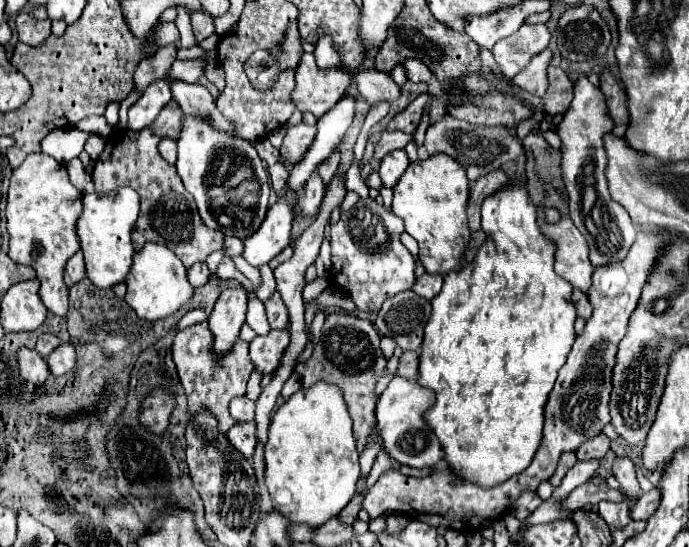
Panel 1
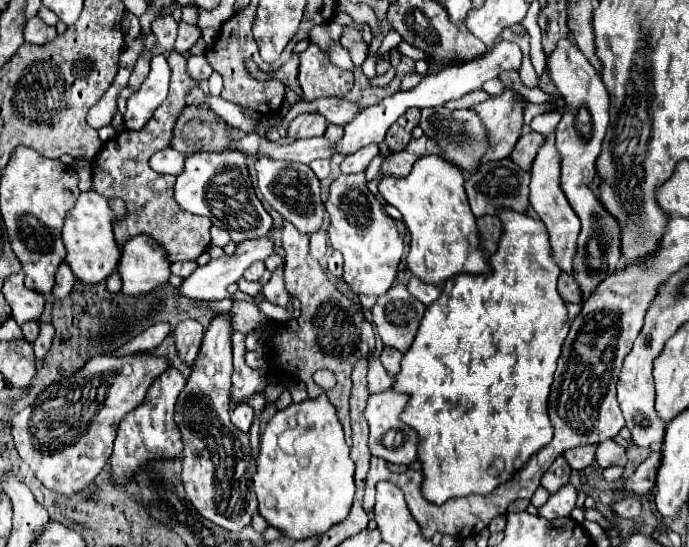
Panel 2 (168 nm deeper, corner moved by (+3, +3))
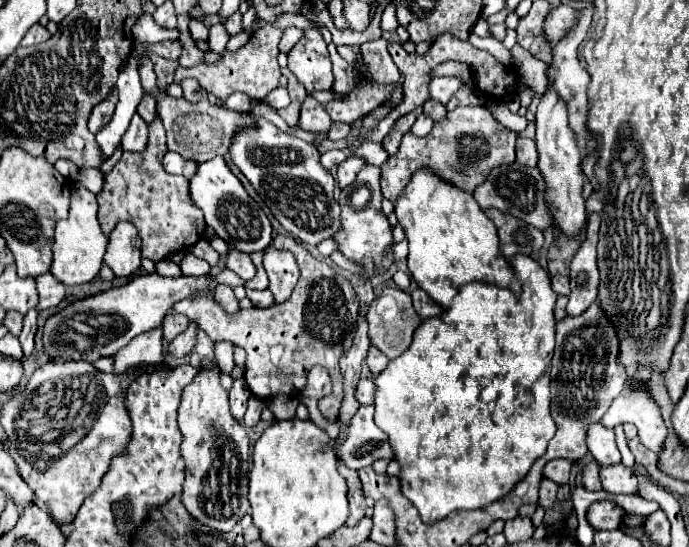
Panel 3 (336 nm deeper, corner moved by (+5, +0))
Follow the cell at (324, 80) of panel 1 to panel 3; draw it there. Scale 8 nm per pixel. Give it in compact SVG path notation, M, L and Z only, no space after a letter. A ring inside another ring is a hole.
M305 30L301 42L297 42L289 52L289 70L305 86L305 90L331 90L333 88L333 70L327 44L317 30Z

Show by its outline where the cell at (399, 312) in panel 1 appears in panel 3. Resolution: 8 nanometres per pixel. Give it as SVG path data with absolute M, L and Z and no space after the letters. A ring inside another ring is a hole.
M391 286L391 288L383 288L383 292L371 302L369 312L367 312L367 322L369 322L371 344L393 360L409 348L413 332L421 324L421 318L419 318L419 314L415 314L415 308L411 304L411 296L405 290Z

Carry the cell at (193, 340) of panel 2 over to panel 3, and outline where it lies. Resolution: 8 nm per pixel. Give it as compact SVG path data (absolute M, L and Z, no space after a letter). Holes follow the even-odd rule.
M167 314L167 318L163 320L163 338L169 342L175 336L179 336L181 332L185 332L189 326L189 318L183 314Z

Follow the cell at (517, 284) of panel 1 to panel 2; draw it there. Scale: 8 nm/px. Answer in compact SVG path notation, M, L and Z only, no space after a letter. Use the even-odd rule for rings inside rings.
M499 211L499 219L505 223L505 231L499 241L499 249L495 255L491 255L491 275L457 275L449 279L449 283L443 287L441 297L427 307L419 331L415 335L415 341L411 349L403 355L401 359L401 371L395 377L393 389L399 393L409 395L407 407L401 413L401 421L407 423L411 429L417 431L419 435L419 445L417 445L417 459L421 461L423 467L423 483L421 483L421 493L429 503L443 505L449 499L455 497L467 497L467 495L489 495L497 485L505 483L515 471L519 471L533 453L543 449L551 439L553 439L553 427L547 415L547 397L549 397L549 387L553 383L553 373L555 373L555 363L561 355L561 343L565 341L565 335L569 331L569 319L567 319L567 307L565 301L561 299L557 291L557 275L561 273L559 265L551 257L551 245L549 245L549 235L545 231L545 225L541 221L531 219L529 215L521 215L515 211Z

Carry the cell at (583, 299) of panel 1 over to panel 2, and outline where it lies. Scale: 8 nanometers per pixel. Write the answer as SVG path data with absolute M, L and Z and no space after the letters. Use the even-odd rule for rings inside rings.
M561 273L559 279L557 279L557 289L559 289L559 295L561 295L567 303L581 303L581 291L579 291L573 275Z

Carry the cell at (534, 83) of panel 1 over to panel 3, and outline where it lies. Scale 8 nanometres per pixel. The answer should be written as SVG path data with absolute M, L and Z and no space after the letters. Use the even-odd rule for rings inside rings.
M485 106L455 108L443 122L437 122L425 138L417 138L411 132L403 136L399 152L389 156L381 166L381 192L385 198L395 202L395 198L411 180L413 172L423 166L431 168L437 176L463 188L465 192L473 192L475 186L485 182L487 174L495 166L515 162L515 140L517 132L495 120L493 114L485 110Z

